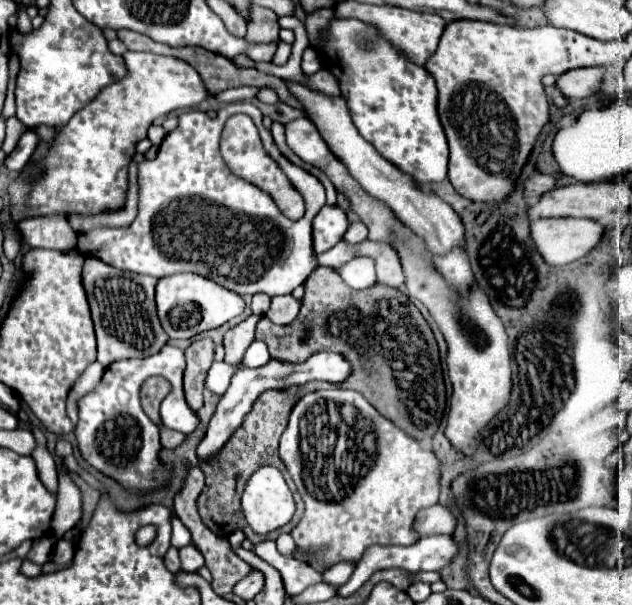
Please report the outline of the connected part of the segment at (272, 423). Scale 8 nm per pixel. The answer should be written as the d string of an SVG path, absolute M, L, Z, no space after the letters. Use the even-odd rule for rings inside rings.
M309 382L309 384L303 384L301 388L291 386L291 388L283 388L283 390L267 390L267 392L263 392L253 402L251 412L243 418L243 424L235 430L235 434L225 444L225 448L211 462L201 464L201 470L205 474L207 484L205 484L205 488L203 488L197 504L199 504L199 514L201 514L205 526L211 532L215 532L217 536L229 536L235 530L243 530L245 536L253 544L263 542L267 538L275 540L281 534L281 532L271 532L269 536L261 536L261 534L253 532L249 528L245 516L243 516L243 510L241 510L241 494L245 490L247 480L253 476L253 472L257 468L267 466L267 464L269 466L275 466L275 468L279 468L283 472L283 476L285 476L285 480L287 480L287 484L289 484L289 488L291 488L291 492L295 496L297 510L295 510L295 515L291 521L285 526L285 532L289 532L289 530L299 523L301 516L303 516L303 500L301 500L301 496L299 496L299 492L297 492L297 488L295 488L295 484L293 484L293 480L291 480L285 464L281 462L281 458L277 454L277 446L279 446L279 438L281 438L281 434L283 434L283 430L285 430L285 426L289 422L289 414L293 410L293 406L297 404L297 400L303 394L307 394L307 392L313 392L313 390L319 390L319 388L329 388L329 386L331 384L327 384L327 382Z

